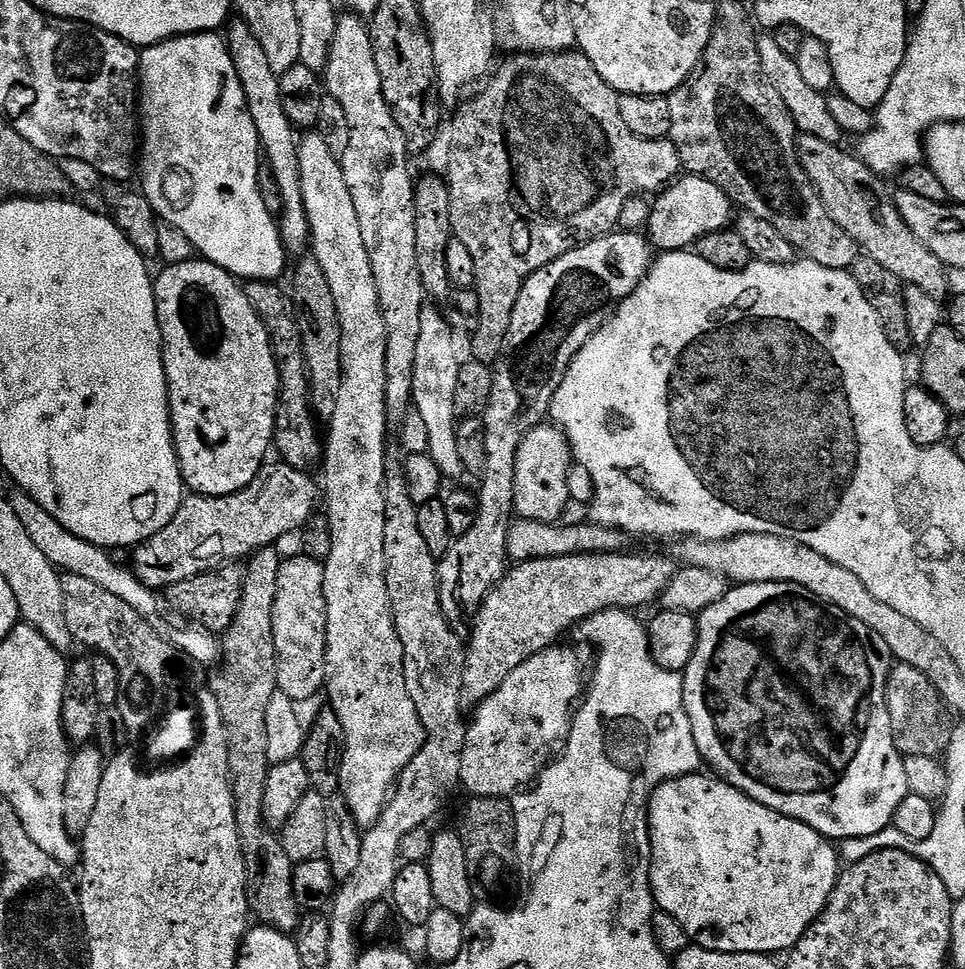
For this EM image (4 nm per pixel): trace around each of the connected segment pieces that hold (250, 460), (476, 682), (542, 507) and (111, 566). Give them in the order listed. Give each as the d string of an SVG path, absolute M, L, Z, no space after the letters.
M193 258L181 264L169 264L161 276L154 280L156 289L156 317L160 323L160 338L164 350L164 373L168 379L168 406L172 414L172 439L176 441L176 459L180 461L180 472L185 485L197 496L229 496L241 492L260 472L264 455L273 447L274 433L278 424L278 405L282 400L280 368L272 352L271 338L267 326L256 313L254 306L244 293L241 281L231 276L224 268L203 258Z
M625 552L576 553L573 556L525 560L513 565L492 588L473 615L469 640L466 640L461 707L476 708L522 664L536 653L553 647L564 631L573 628L598 612L609 609L636 610L663 593L678 571L677 563L664 556L632 556Z
M551 422L531 428L522 438L514 466L515 515L525 520L540 520L544 524L559 521L570 507L567 490L567 476L574 464L572 449L563 432Z
M23 495L23 500L18 498L12 500L13 508L26 529L28 536L34 541L34 545L63 573L80 575L88 580L96 582L108 592L122 598L132 606L138 614L146 620L153 619L158 612L157 591L149 588L131 569L124 569L118 566L109 556L105 549L90 543L80 536L74 535L68 528L60 523L38 503L32 496Z

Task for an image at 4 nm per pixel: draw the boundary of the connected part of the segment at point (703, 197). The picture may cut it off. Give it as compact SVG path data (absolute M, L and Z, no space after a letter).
M681 175L663 189L655 200L648 216L646 236L651 247L660 252L683 251L695 245L703 236L727 229L734 216L734 204L728 193L703 176Z

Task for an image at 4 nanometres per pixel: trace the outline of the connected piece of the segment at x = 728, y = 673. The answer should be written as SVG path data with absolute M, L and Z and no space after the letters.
M762 582L729 587L728 593L721 600L699 613L696 649L682 673L685 714L703 763L708 766L713 764L723 779L739 788L751 800L757 800L784 816L793 816L833 841L860 839L886 830L893 823L899 804L909 795L906 772L903 770L905 757L895 749L892 741L891 714L885 700L890 677L888 660L890 661L888 647L875 632L870 631L862 622L829 610L796 584Z

